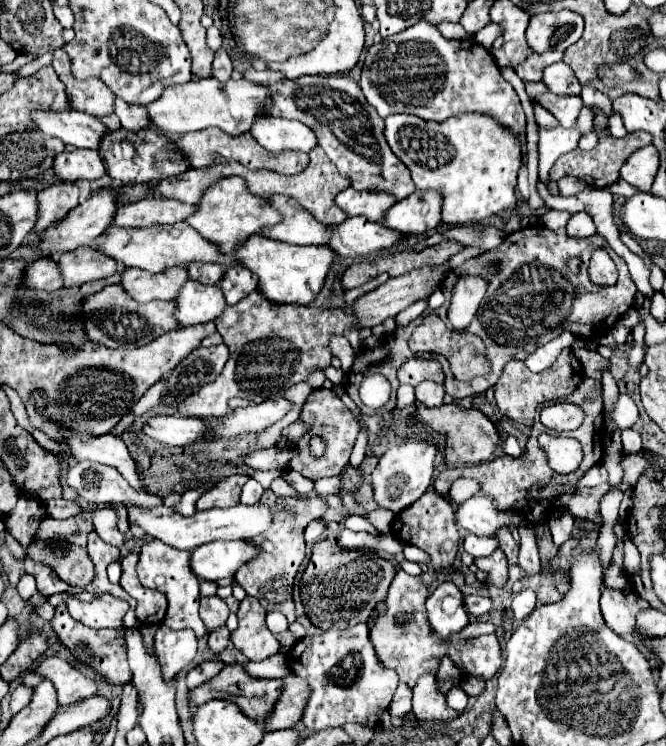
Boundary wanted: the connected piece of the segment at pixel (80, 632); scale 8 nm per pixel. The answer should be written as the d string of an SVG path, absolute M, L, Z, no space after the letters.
M58 605L56 607L56 615L54 619L50 621L52 623L52 629L56 631L58 639L70 649L70 653L82 661L82 663L88 663L94 671L102 673L108 681L120 685L120 683L128 683L132 679L130 675L130 669L128 669L128 663L126 663L126 645L124 645L124 637L122 633L114 631L114 629L90 629L78 621L74 621L70 615L68 615L68 609L66 605Z

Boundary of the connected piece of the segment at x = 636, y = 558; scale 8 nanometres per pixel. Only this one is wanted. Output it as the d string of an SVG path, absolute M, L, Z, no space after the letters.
M624 541L624 569L632 575L638 573L640 567L640 553L632 545L632 541Z

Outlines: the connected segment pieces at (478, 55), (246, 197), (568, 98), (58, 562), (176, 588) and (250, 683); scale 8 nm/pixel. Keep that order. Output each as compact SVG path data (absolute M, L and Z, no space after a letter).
M424 21L386 37L368 49L360 87L366 101L380 117L410 113L428 121L444 121L458 113L476 111L496 117L518 137L526 131L526 117L520 99L514 87L500 75L490 51L478 45L472 37L462 41L444 39L434 25Z
M226 177L208 187L198 211L186 219L186 223L194 227L202 237L206 237L208 241L216 241L220 245L220 251L226 255L232 255L248 237L262 233L262 229L278 225L280 221L280 211L276 211L268 203L268 199L250 193L242 177Z
M544 93L538 97L538 103L550 111L562 127L576 127L578 115L582 111L582 99L572 97L572 95L554 95L554 93Z
M82 511L70 519L64 519L64 521L48 517L40 523L36 543L32 545L28 555L34 561L42 561L42 563L50 565L64 583L68 583L72 587L86 587L88 583L91 583L95 573L94 564L86 553L86 537L92 529L94 527L92 527L92 513L90 511Z
M148 539L140 547L140 561L138 561L138 579L144 587L160 589L168 599L168 611L164 617L164 625L170 629L186 629L190 627L198 639L206 633L206 625L198 617L198 603L200 603L200 581L192 573L192 567L188 565L190 553L174 549L162 541Z
M232 663L232 665L224 665L224 669L208 683L192 689L190 697L188 697L188 707L192 709L192 707L204 705L206 701L212 701L212 699L226 699L226 701L234 701L236 705L240 705L240 709L254 721L264 723L264 717L268 717L268 713L272 713L272 705L276 703L276 697L280 697L280 689L284 689L282 679L248 677L248 673L244 673L244 667L240 663Z

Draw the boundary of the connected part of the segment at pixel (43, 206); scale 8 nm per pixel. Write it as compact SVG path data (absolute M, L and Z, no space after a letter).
M58 181L42 191L38 191L38 221L36 229L28 233L24 239L24 245L32 245L36 237L40 237L40 229L48 229L48 225L54 225L56 221L62 221L70 209L78 205L80 189L76 183Z

